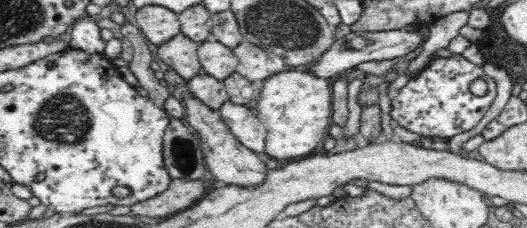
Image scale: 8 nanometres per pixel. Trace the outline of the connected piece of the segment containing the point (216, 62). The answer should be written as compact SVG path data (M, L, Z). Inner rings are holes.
M214 38L199 44L196 52L203 71L219 80L225 79L237 69L239 58L234 54L233 48Z

